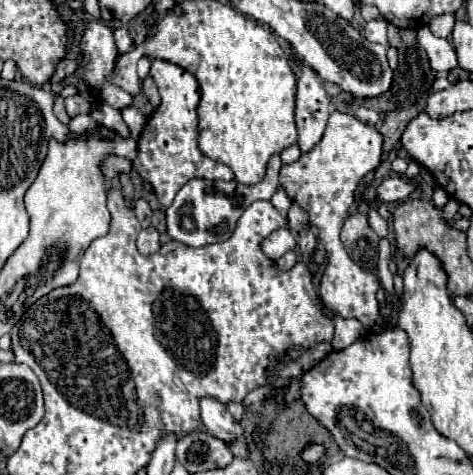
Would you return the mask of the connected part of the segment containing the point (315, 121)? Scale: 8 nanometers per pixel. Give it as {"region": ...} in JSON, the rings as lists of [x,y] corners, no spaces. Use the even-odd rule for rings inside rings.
{"region":[[[301,63],[295,103],[297,103],[295,121],[297,121],[297,131],[299,131],[297,145],[301,153],[307,153],[323,137],[327,119],[329,119],[331,97],[327,95],[319,75],[305,63]]]}

